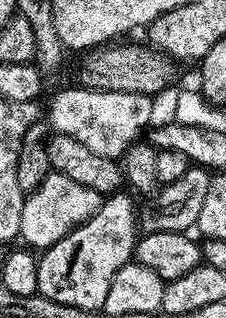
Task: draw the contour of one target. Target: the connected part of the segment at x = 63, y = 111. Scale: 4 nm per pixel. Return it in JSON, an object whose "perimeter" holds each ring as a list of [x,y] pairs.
{"perimeter":[[[76,88],[54,95],[49,105],[49,121],[56,132],[79,139],[79,143],[84,143],[90,151],[120,159],[127,147],[131,147],[150,128],[154,101],[150,94]]]}

